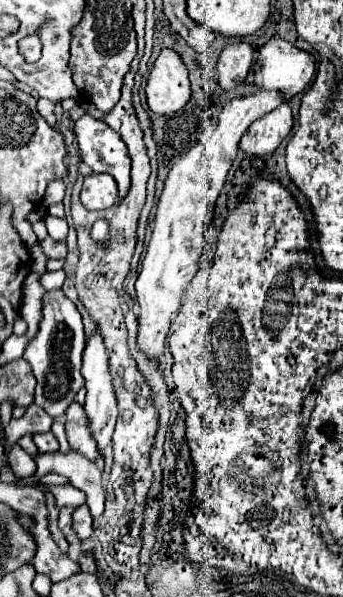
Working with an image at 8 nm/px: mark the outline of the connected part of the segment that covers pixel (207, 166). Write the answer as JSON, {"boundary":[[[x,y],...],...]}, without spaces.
{"boundary":[[[258,89],[254,95],[250,97],[238,97],[238,99],[232,99],[220,113],[220,121],[218,121],[218,127],[216,131],[196,143],[168,173],[168,179],[164,183],[164,189],[162,189],[162,195],[160,195],[160,201],[158,201],[158,207],[156,207],[156,213],[154,213],[154,233],[152,233],[152,239],[148,243],[148,251],[146,251],[146,257],[142,261],[142,271],[136,279],[136,299],[138,299],[138,305],[140,305],[140,313],[138,313],[138,337],[136,337],[136,343],[138,343],[138,349],[154,363],[160,363],[162,355],[164,355],[164,345],[166,345],[166,335],[168,335],[168,329],[170,329],[170,323],[172,319],[178,315],[180,311],[180,305],[182,305],[182,297],[184,297],[184,289],[186,285],[192,281],[192,277],[198,273],[198,259],[200,259],[200,253],[204,249],[204,223],[212,221],[212,213],[214,213],[214,203],[226,183],[226,177],[228,177],[228,171],[232,167],[232,161],[236,157],[236,151],[238,151],[238,143],[240,143],[240,137],[244,135],[244,131],[256,121],[260,119],[262,115],[270,113],[272,109],[276,109],[278,105],[282,105],[284,101],[280,99],[280,91],[264,91],[264,89]]]}

